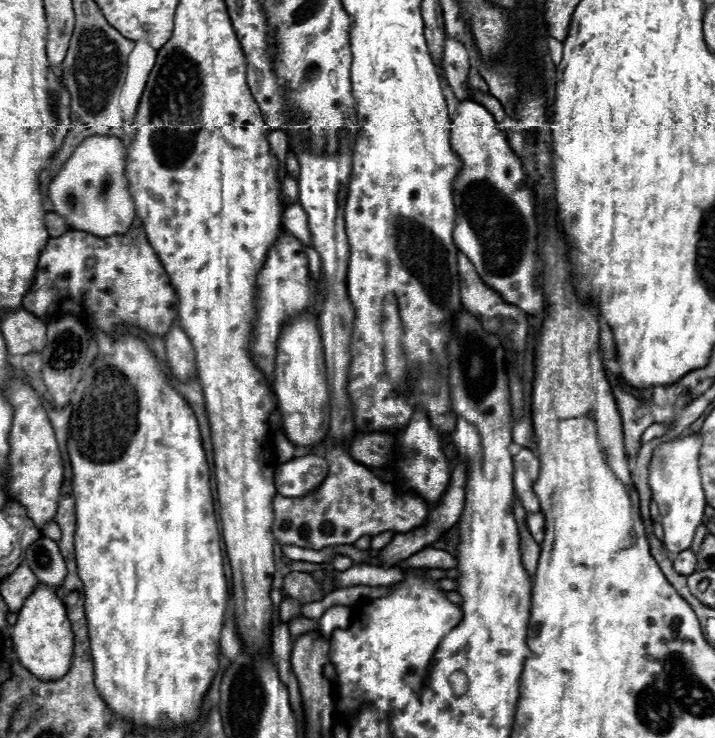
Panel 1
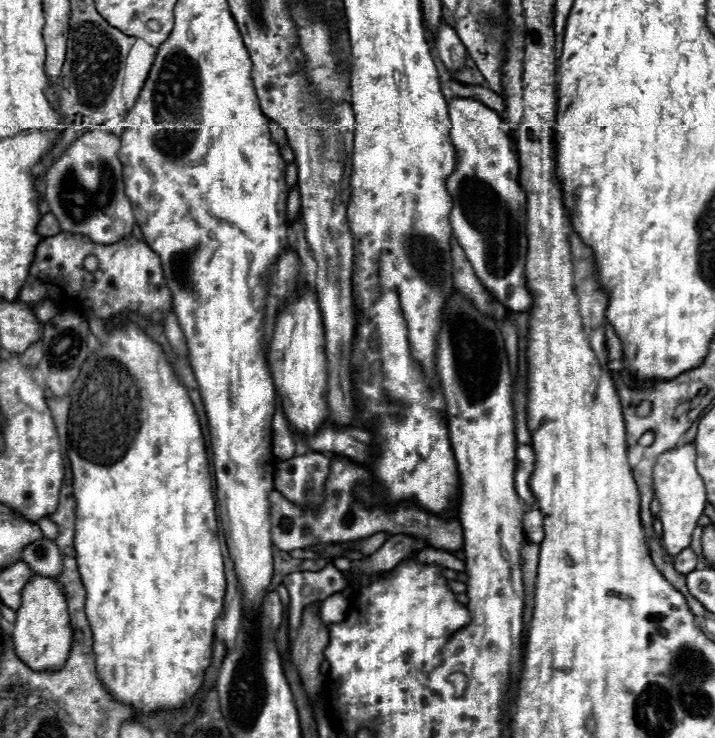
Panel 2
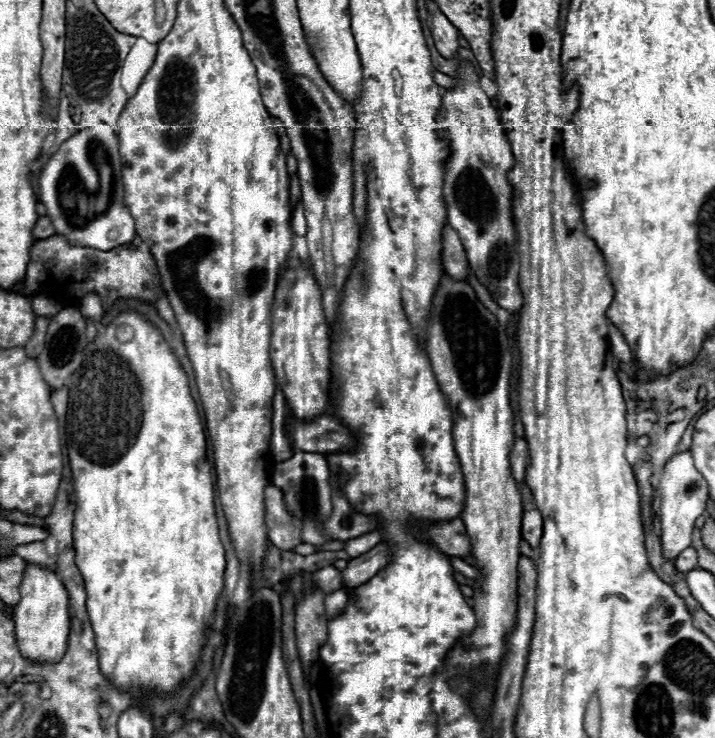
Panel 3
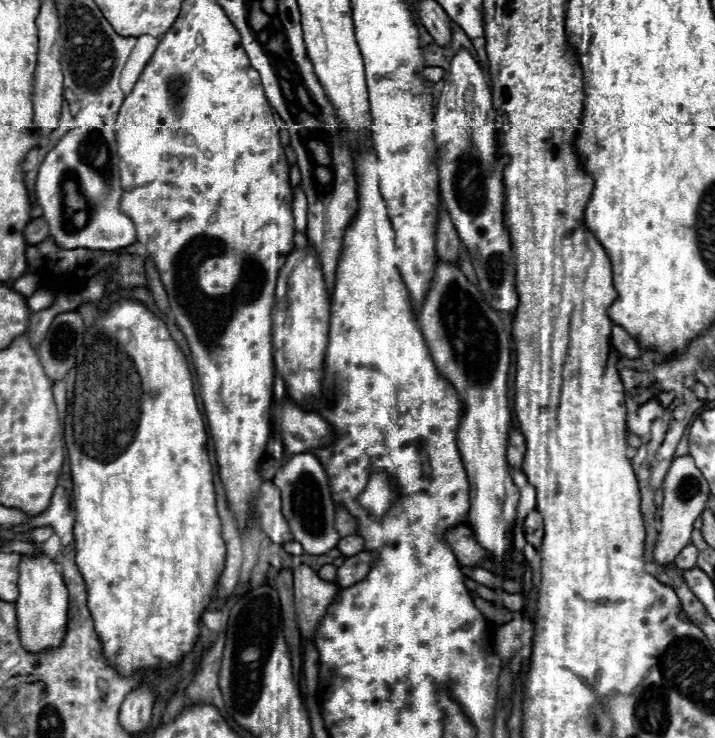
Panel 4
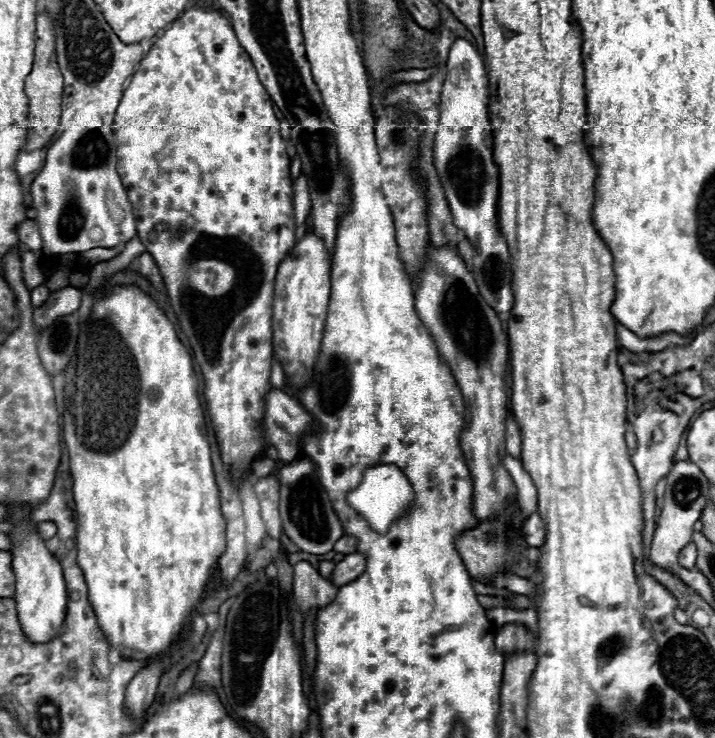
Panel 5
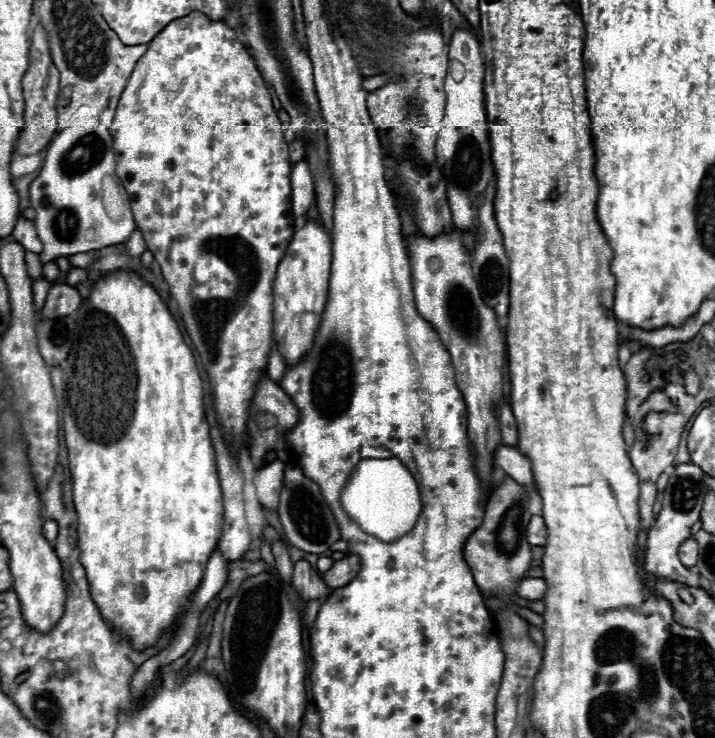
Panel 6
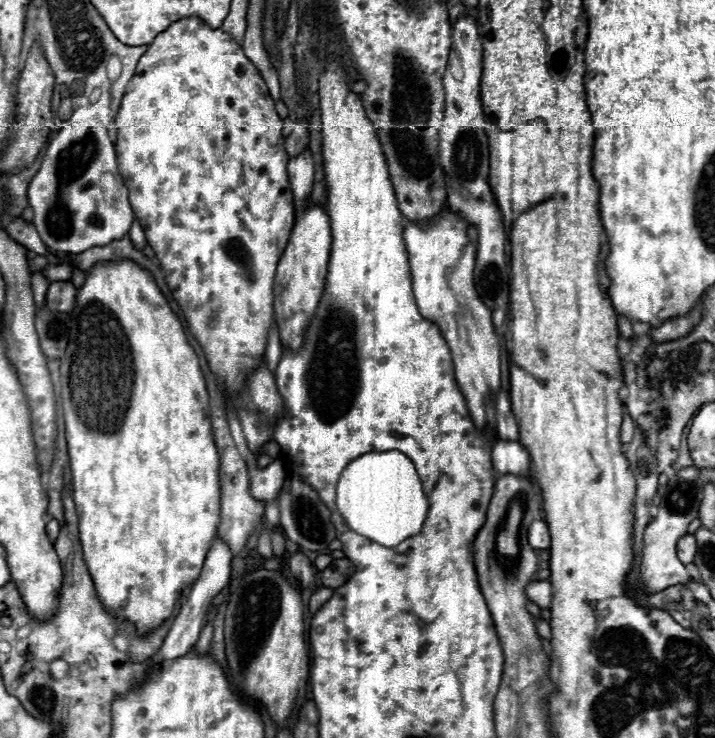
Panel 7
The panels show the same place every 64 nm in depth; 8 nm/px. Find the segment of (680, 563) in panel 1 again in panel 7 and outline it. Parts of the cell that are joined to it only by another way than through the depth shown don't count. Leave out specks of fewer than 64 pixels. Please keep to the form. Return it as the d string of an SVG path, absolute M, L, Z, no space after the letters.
M684 536L680 542L678 542L678 558L684 562L684 564L692 564L694 562L694 556L696 556L696 540L694 536Z

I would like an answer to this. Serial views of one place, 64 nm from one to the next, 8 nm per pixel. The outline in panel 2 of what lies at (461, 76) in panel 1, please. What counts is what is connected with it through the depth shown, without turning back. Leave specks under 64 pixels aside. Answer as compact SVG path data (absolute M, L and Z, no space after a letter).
M442 22L440 28L438 28L436 48L438 48L438 54L440 54L442 62L444 62L444 66L450 72L460 72L464 68L466 48L460 42L460 38L456 36L456 32L452 30L452 26L448 26L446 22Z

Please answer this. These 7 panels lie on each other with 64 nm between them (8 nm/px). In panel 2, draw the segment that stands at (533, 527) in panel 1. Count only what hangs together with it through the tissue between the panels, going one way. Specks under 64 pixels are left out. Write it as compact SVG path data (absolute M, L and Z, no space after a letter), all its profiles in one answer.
M528 510L524 514L524 534L534 544L542 542L542 538L544 538L544 514L540 510Z

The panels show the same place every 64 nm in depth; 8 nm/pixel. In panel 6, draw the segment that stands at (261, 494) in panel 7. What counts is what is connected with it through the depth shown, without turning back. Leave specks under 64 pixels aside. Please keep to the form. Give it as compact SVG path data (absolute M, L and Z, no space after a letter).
M270 462L266 468L254 474L254 486L258 500L264 510L276 510L278 494L280 494L280 478L284 478L284 462Z

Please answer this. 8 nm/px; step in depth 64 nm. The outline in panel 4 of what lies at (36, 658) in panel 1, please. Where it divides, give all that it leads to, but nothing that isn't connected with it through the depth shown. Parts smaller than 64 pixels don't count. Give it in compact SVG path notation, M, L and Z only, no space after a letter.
M44 554L22 556L18 588L20 588L20 596L14 604L18 618L18 634L24 650L38 654L50 648L58 648L64 640L66 624L68 624L68 590L62 582L58 564Z

